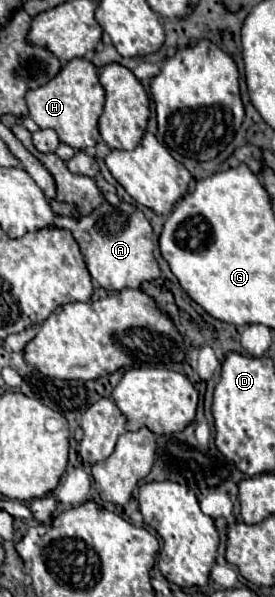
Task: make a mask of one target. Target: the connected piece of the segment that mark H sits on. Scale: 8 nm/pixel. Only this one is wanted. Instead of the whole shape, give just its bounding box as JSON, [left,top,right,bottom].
[25,59,105,151]

